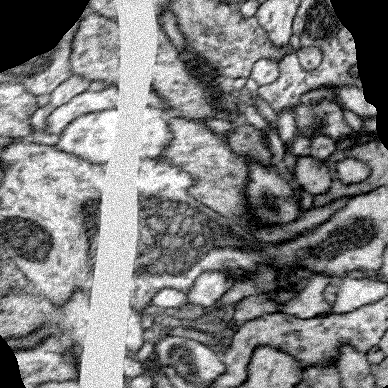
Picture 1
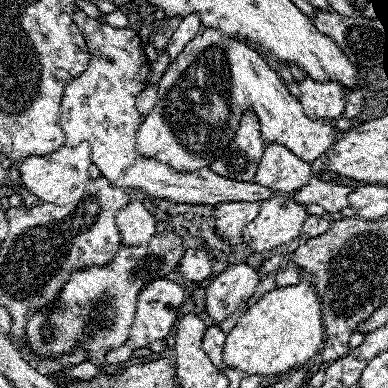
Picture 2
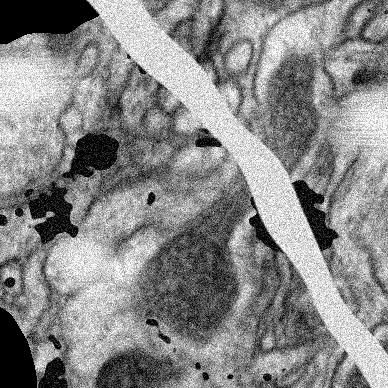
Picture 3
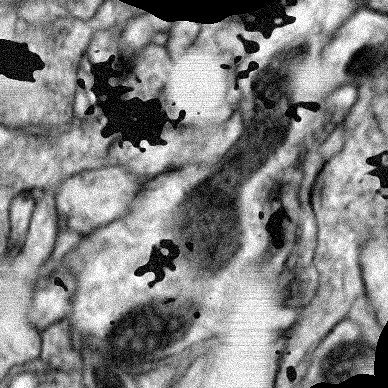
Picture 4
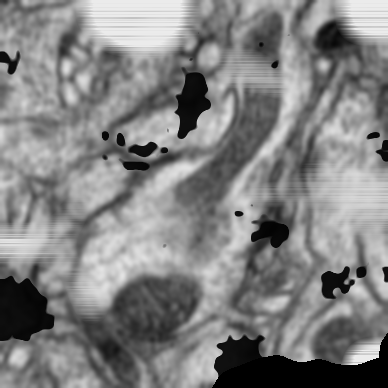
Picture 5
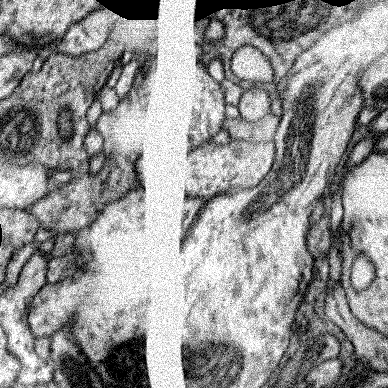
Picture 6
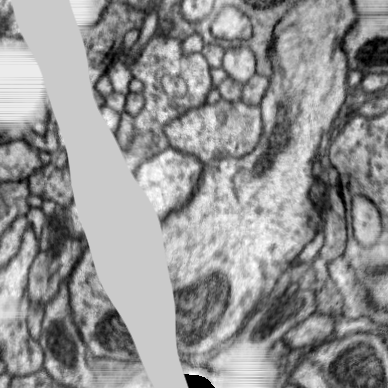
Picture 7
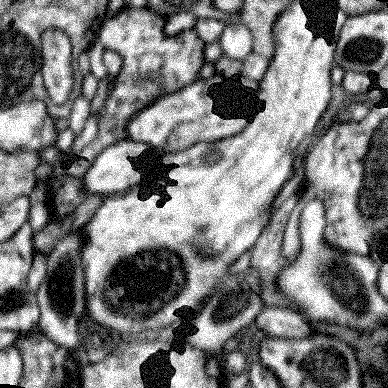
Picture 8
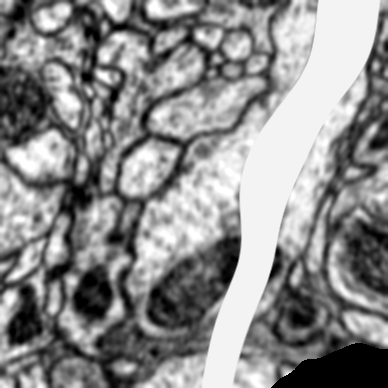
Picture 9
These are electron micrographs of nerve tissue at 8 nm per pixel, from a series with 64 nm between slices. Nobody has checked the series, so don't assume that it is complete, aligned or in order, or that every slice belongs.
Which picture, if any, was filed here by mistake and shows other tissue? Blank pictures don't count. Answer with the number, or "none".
2

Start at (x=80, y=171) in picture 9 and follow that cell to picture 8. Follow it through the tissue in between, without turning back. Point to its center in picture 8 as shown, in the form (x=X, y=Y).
(x=65, y=140)

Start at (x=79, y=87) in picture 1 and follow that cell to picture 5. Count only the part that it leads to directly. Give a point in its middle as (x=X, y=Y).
(x=23, y=203)

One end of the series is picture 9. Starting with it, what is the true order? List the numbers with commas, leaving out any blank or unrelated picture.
9, 8, 7, 6, 5, 4, 3, 1

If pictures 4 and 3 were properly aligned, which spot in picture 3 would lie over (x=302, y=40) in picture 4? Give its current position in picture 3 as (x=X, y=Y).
(x=306, y=51)

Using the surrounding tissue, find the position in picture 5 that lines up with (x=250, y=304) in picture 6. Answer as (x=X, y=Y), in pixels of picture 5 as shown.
(x=212, y=247)

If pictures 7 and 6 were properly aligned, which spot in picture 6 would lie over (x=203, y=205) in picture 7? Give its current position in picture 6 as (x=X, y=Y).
(x=204, y=242)

